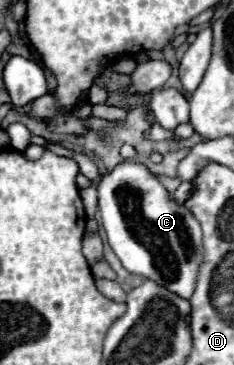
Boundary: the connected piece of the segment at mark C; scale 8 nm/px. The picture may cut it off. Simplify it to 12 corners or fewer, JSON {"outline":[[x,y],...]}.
{"outline":[[144,163],[98,183],[106,239],[128,273],[182,299],[202,227]]}

